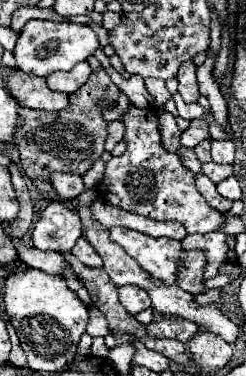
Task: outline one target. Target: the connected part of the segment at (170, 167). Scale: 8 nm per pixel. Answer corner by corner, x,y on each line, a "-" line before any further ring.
131,106
121,120
127,126
127,152
107,162
105,176
97,186
97,196
113,206
147,216
151,220
177,220
185,226
187,234
217,230
223,224
223,214
211,208
197,192
193,184
195,174
183,166
181,158
177,154
169,154
163,148
155,110

